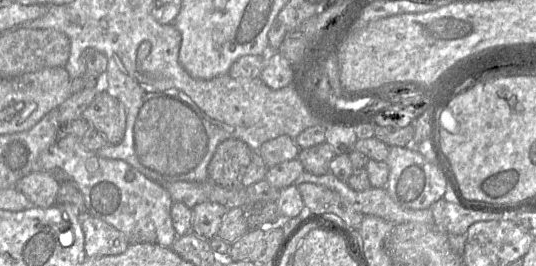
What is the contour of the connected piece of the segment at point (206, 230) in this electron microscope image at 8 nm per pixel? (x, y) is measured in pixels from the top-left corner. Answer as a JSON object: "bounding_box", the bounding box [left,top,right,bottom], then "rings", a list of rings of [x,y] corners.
{"bounding_box":[191,200,227,240],"rings":[[[208,200],[197,204],[191,209],[191,232],[206,240],[212,239],[217,235],[227,209],[221,204]]]}

